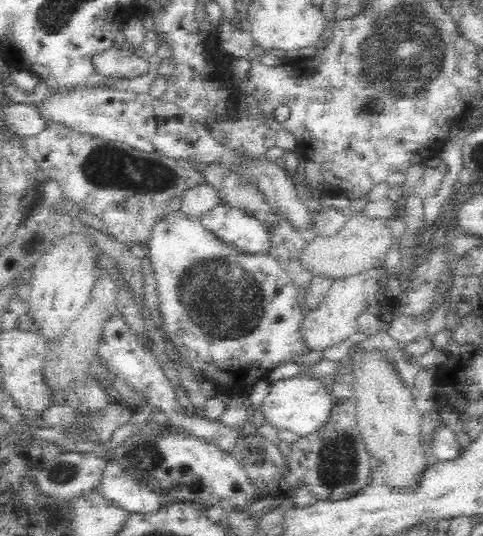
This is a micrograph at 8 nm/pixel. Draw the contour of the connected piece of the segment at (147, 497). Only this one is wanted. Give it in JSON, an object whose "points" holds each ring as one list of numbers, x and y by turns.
{"points":[[109,456,107,463,99,486,99,493,104,498,130,513,152,514,165,506,164,498,154,484,136,480]]}

